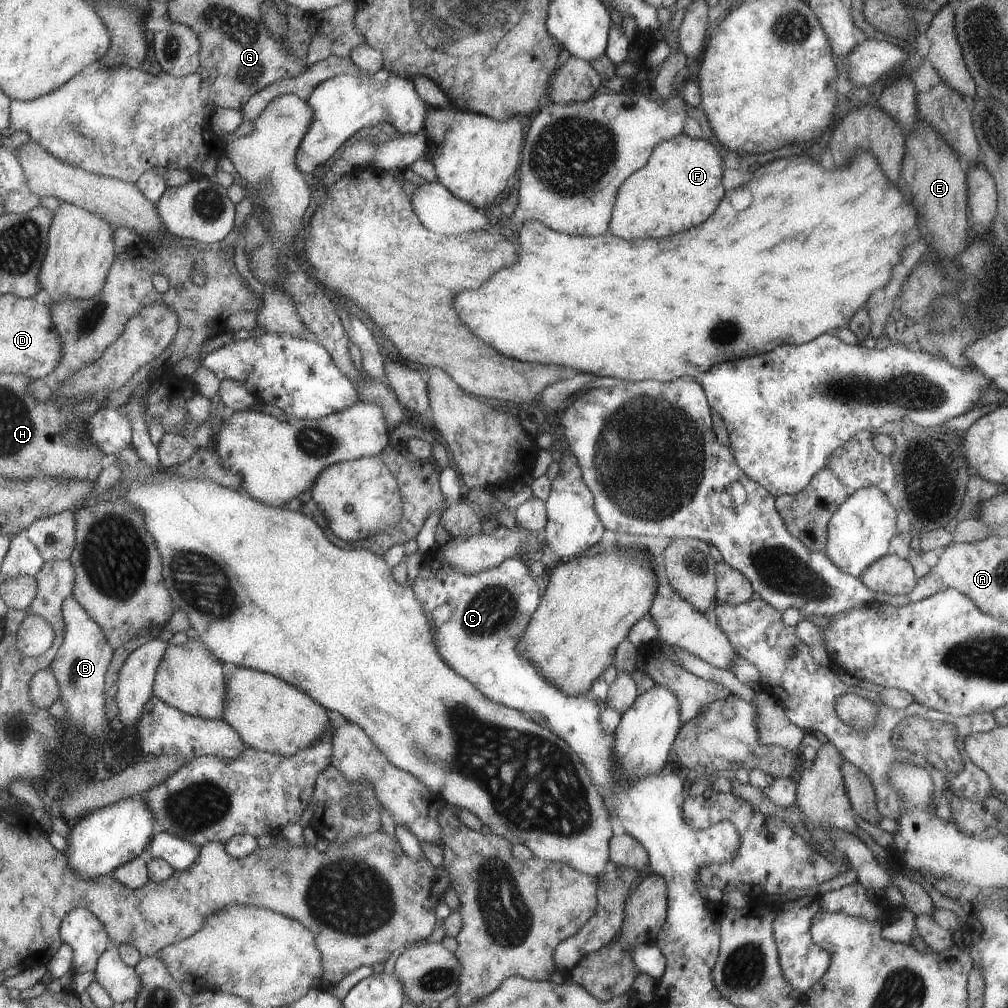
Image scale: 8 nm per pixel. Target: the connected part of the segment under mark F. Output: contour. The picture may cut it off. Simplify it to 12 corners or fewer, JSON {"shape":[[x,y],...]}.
{"shape":[[683,133],[617,192],[610,233],[660,239],[722,200],[721,158]]}

